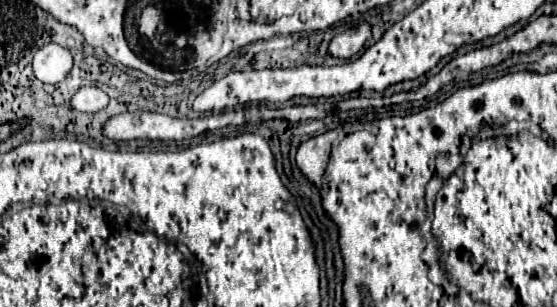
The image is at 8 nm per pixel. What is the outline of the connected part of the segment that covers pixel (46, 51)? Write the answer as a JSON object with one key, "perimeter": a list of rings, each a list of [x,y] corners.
{"perimeter":[[[51,42],[39,48],[33,58],[33,72],[45,84],[59,84],[73,66],[73,56],[67,48]]]}

